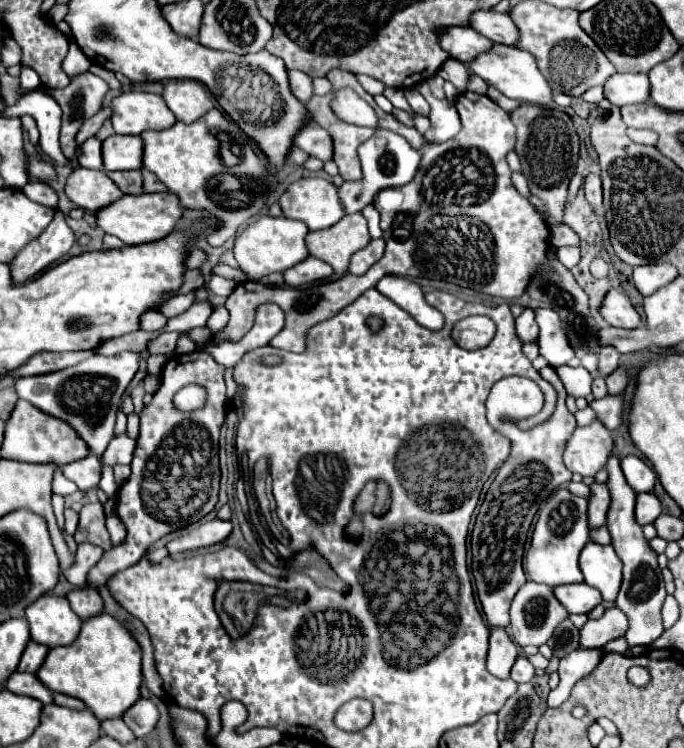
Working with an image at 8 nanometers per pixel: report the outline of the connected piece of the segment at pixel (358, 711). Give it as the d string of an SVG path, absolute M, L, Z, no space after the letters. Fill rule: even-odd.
M356 698L346 702L338 712L336 712L336 726L342 730L362 730L370 724L372 720L372 704L368 700Z

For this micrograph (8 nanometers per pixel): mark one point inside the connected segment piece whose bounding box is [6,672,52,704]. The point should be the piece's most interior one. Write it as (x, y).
(27, 684)

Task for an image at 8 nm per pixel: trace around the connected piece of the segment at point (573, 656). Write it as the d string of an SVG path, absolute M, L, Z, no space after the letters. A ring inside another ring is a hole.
M574 650L568 656L560 658L560 666L558 666L558 674L560 674L560 684L550 690L548 694L548 708L558 708L572 692L574 684L588 676L600 662L602 658L602 650Z

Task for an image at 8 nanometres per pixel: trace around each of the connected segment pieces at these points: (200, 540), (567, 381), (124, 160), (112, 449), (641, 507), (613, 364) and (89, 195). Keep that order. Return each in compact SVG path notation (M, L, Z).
M216 518L216 520L200 524L196 530L192 530L186 536L170 540L166 544L166 548L168 548L170 554L178 554L178 552L186 552L186 550L196 550L196 548L206 548L206 546L222 542L230 532L232 532L232 522Z
M560 366L556 368L560 380L564 382L564 388L568 392L568 396L574 398L586 398L590 394L590 386L592 386L592 376L580 366L580 368L572 368L572 366Z
M112 134L102 142L104 170L138 170L142 166L142 138Z
M126 434L116 436L108 448L104 450L104 464L108 466L116 466L116 464L130 464L132 462L132 452L134 452L136 440L128 438Z
M652 492L636 496L636 520L638 520L638 524L642 524L642 526L650 524L660 514L662 514L662 504Z
M604 346L600 350L600 362L598 362L600 376L608 376L610 372L614 372L618 368L618 362L620 362L620 352L614 346Z
M74 168L66 182L66 196L86 212L96 212L122 196L120 188L102 172Z

